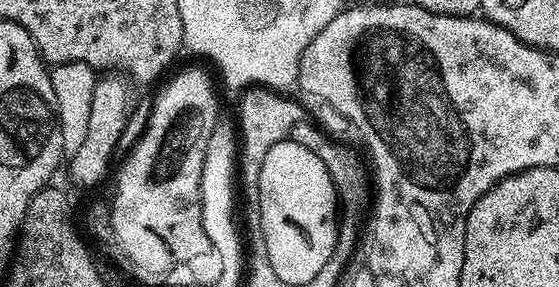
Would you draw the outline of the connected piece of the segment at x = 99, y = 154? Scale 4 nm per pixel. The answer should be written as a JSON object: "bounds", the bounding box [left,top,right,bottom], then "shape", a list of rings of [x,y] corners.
{"bounds":[66,77,132,186],"shape":[[[97,77],[94,88],[94,101],[90,104],[90,124],[86,128],[84,143],[78,152],[72,154],[66,162],[68,174],[80,186],[96,186],[108,174],[108,165],[112,162],[112,153],[128,126],[128,113],[132,110],[132,90],[123,77]]]}

